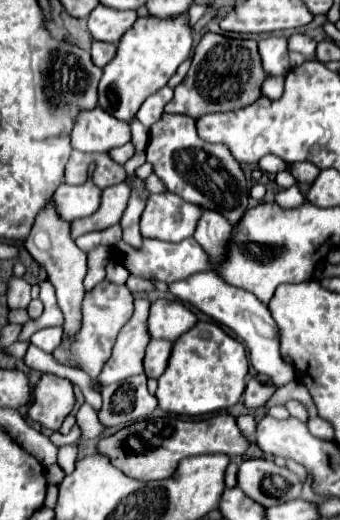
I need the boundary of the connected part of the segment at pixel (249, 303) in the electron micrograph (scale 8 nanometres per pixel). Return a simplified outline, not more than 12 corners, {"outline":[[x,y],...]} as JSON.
{"outline":[[213,272],[169,284],[247,344],[259,374],[295,378],[275,320],[251,292]]}

